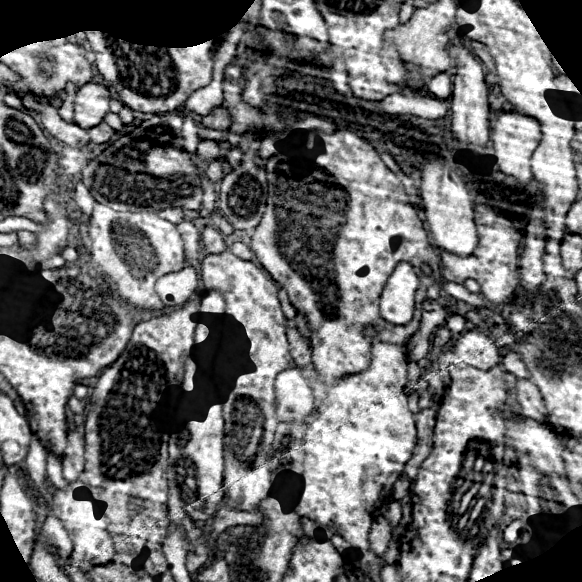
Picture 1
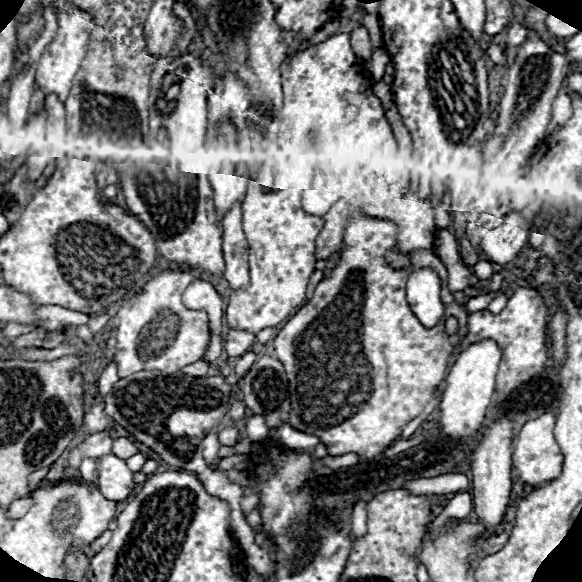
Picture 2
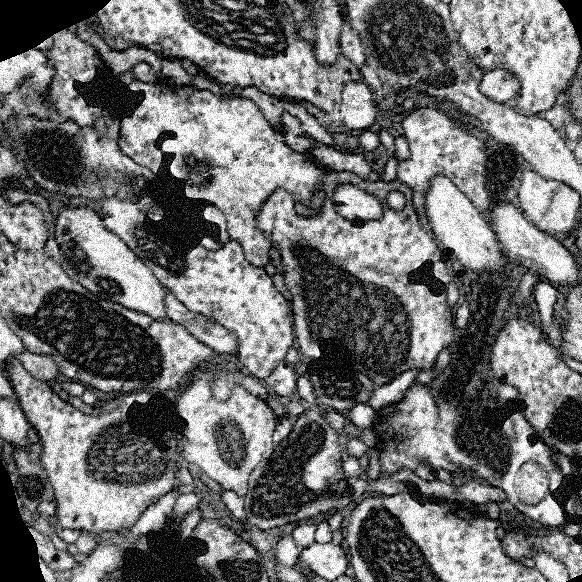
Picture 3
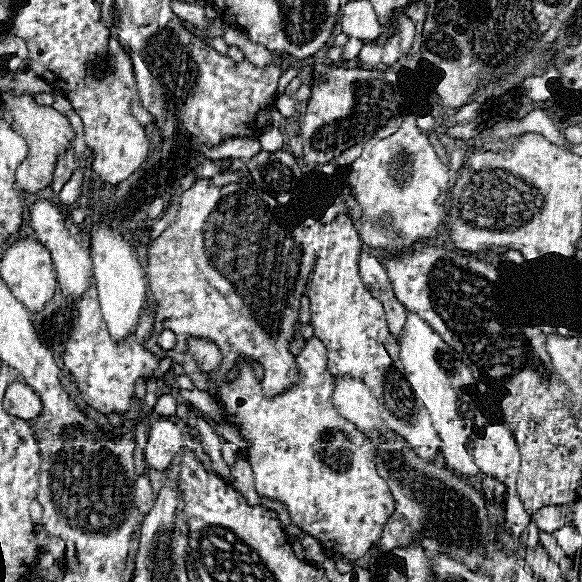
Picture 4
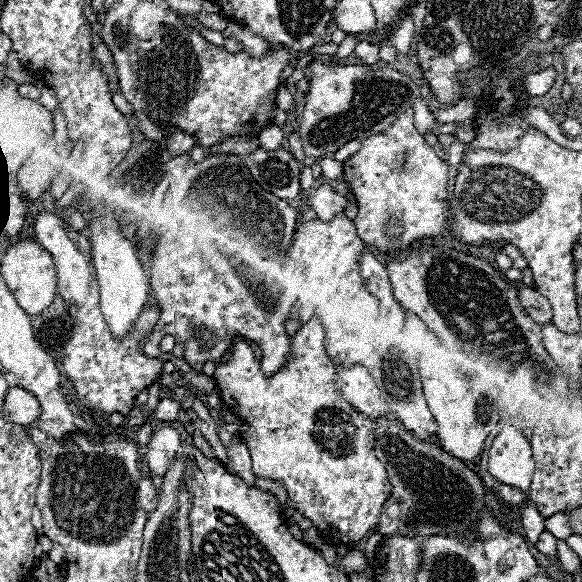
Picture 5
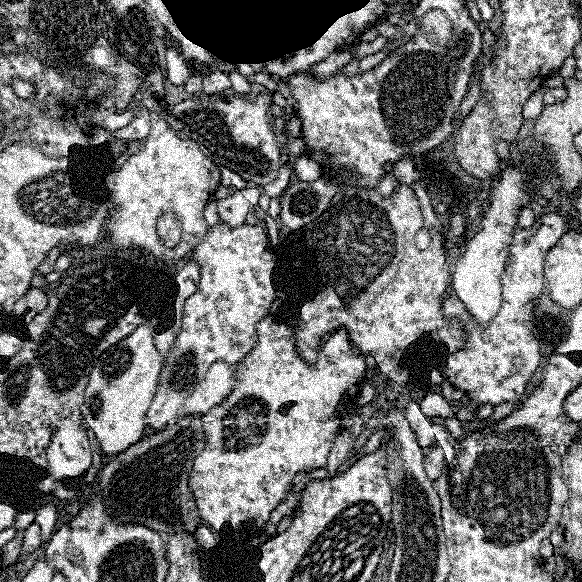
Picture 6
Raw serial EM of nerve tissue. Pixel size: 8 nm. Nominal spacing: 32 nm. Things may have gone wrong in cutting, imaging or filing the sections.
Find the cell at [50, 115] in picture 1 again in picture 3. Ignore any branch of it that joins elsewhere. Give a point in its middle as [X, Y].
[286, 553]

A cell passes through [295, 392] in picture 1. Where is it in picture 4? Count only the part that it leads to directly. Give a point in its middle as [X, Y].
[352, 399]

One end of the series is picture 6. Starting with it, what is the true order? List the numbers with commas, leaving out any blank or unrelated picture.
6, 5, 4, 3, 2, 1

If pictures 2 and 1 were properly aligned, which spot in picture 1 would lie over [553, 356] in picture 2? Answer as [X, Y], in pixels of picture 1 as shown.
[529, 238]

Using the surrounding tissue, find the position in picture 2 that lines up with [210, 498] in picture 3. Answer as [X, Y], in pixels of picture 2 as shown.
[100, 350]

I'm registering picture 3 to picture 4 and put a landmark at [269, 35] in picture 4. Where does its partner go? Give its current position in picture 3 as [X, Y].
[405, 507]

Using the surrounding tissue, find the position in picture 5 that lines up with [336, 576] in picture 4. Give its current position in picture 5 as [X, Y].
[334, 558]

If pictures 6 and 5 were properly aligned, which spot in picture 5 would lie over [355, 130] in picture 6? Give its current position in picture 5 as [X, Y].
[224, 101]

